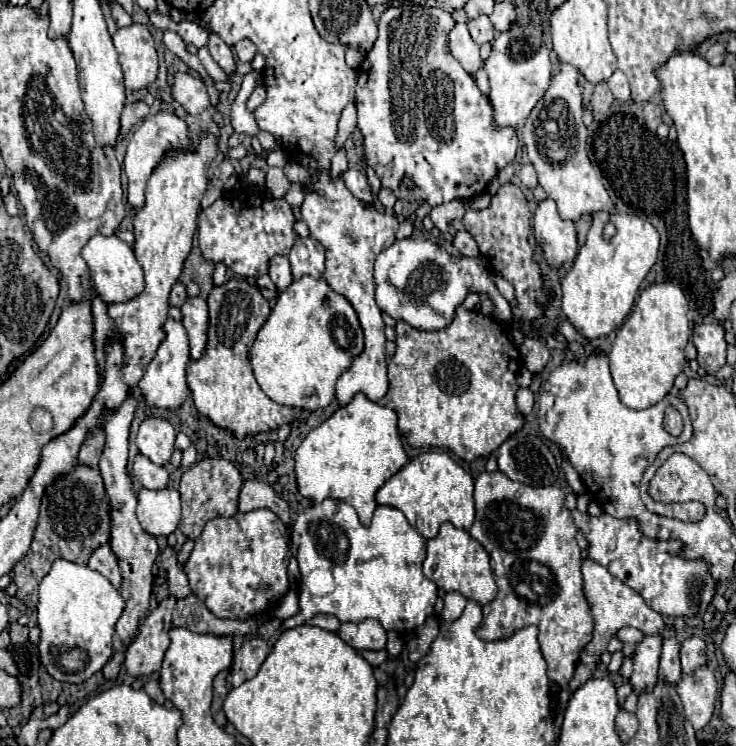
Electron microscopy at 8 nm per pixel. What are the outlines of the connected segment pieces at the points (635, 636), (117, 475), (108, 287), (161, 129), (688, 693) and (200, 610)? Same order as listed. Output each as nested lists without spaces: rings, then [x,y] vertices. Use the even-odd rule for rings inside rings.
[[[620,628],[620,642],[624,644],[624,656],[626,658],[630,658],[632,656],[632,652],[634,652],[634,646],[636,646],[636,642],[640,642],[640,638],[642,638],[644,634],[640,632],[640,630],[636,630],[636,628]]]
[[[130,394],[120,408],[116,410],[106,410],[104,412],[104,434],[106,434],[106,446],[100,458],[100,472],[106,484],[106,492],[110,498],[110,506],[112,506],[112,540],[110,546],[120,562],[120,570],[122,570],[122,588],[120,594],[126,600],[126,608],[122,612],[122,616],[116,622],[116,634],[114,634],[114,654],[108,660],[108,664],[102,668],[104,678],[114,680],[118,676],[118,670],[124,662],[124,652],[126,646],[134,640],[136,632],[138,632],[138,624],[140,618],[144,618],[146,608],[148,608],[148,600],[150,600],[150,592],[152,592],[152,564],[158,556],[158,544],[156,538],[152,534],[148,534],[138,518],[136,518],[136,492],[132,490],[132,480],[128,476],[126,464],[128,464],[128,436],[130,436],[130,426],[134,420],[138,408],[138,400]]]
[[[94,236],[94,238],[90,238],[88,244],[82,248],[82,258],[88,262],[94,290],[98,292],[98,296],[106,304],[128,302],[144,292],[142,268],[134,258],[132,248],[128,248],[128,244],[122,242],[118,236]]]
[[[160,112],[156,116],[144,118],[140,128],[136,128],[134,134],[128,138],[128,148],[126,148],[126,156],[124,156],[124,170],[126,170],[126,176],[128,176],[128,204],[130,206],[134,206],[134,208],[144,206],[146,182],[148,182],[154,166],[166,154],[166,150],[188,148],[188,144],[190,144],[188,126],[174,112]]]
[[[700,666],[692,674],[682,676],[678,682],[678,694],[684,706],[684,714],[692,726],[696,730],[708,726],[718,696],[718,684],[712,670],[708,666]]]
[[[190,594],[184,600],[178,600],[172,612],[172,624],[176,628],[186,628],[196,634],[248,634],[256,632],[256,622],[250,620],[222,620],[214,616],[198,596]]]

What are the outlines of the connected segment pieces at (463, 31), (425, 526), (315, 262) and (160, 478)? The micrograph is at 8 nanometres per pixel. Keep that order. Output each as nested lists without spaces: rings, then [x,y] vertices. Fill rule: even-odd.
[[[456,22],[456,26],[450,30],[448,46],[452,56],[462,64],[462,68],[474,76],[476,70],[482,66],[482,58],[478,52],[478,44],[470,38],[466,22]]]
[[[422,452],[378,490],[376,502],[402,510],[418,534],[428,540],[438,534],[438,528],[444,522],[452,522],[456,528],[470,530],[474,522],[472,490],[472,476],[464,472],[464,468],[458,466],[446,452]]]
[[[296,238],[296,246],[292,246],[288,260],[290,260],[292,274],[296,280],[304,274],[310,274],[314,278],[324,276],[326,250],[314,238]]]
[[[138,454],[134,460],[134,476],[148,490],[164,490],[168,486],[168,472],[162,466],[156,466],[146,456]]]

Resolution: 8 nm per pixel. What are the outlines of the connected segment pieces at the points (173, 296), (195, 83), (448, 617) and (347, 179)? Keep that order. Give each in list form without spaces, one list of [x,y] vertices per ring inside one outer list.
[[[176,282],[174,288],[172,288],[172,292],[170,292],[170,306],[180,308],[184,302],[186,302],[186,288],[184,288],[184,284]]]
[[[188,72],[174,74],[172,98],[192,116],[200,114],[202,110],[206,110],[210,106],[208,94],[206,94],[206,84]]]
[[[458,592],[446,594],[446,598],[444,598],[444,610],[442,610],[442,614],[438,616],[438,624],[454,622],[456,618],[460,618],[464,606],[466,606],[466,598],[464,598],[464,596],[458,596]]]
[[[346,170],[342,174],[342,180],[346,184],[346,188],[358,198],[358,200],[364,200],[364,202],[374,202],[374,194],[370,192],[370,186],[368,186],[368,180],[366,180],[366,174],[362,170]]]

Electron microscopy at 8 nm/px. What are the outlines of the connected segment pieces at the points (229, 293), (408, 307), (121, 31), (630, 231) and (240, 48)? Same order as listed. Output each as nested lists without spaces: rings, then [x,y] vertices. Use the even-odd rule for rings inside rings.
[[[232,278],[224,286],[212,288],[208,306],[210,326],[206,352],[200,360],[190,362],[186,368],[186,380],[194,396],[196,410],[214,426],[230,430],[236,438],[256,436],[260,432],[272,432],[284,424],[292,424],[292,420],[296,418],[296,410],[278,406],[260,390],[252,374],[250,358],[248,354],[244,354],[244,346],[250,348],[254,344],[258,330],[270,316],[270,306],[260,290],[248,280]]]
[[[422,238],[396,240],[386,248],[374,266],[376,282],[376,304],[382,312],[390,314],[394,320],[404,320],[418,330],[442,330],[450,320],[454,310],[464,302],[466,294],[488,294],[498,306],[498,320],[504,324],[512,322],[512,308],[498,292],[494,284],[494,274],[484,258],[454,258],[440,246]]]
[[[142,24],[118,28],[112,36],[124,70],[124,86],[130,92],[148,88],[158,74],[158,54],[154,38]]]
[[[596,214],[590,224],[586,244],[578,250],[578,256],[562,280],[562,312],[568,322],[586,338],[596,340],[608,336],[612,330],[620,328],[630,314],[638,288],[658,256],[660,236],[658,230],[632,214]],[[612,220],[616,224],[616,236],[606,242],[602,238],[604,222]]]
[[[240,40],[236,46],[236,56],[240,62],[252,62],[252,58],[256,56],[256,46],[250,40]]]

